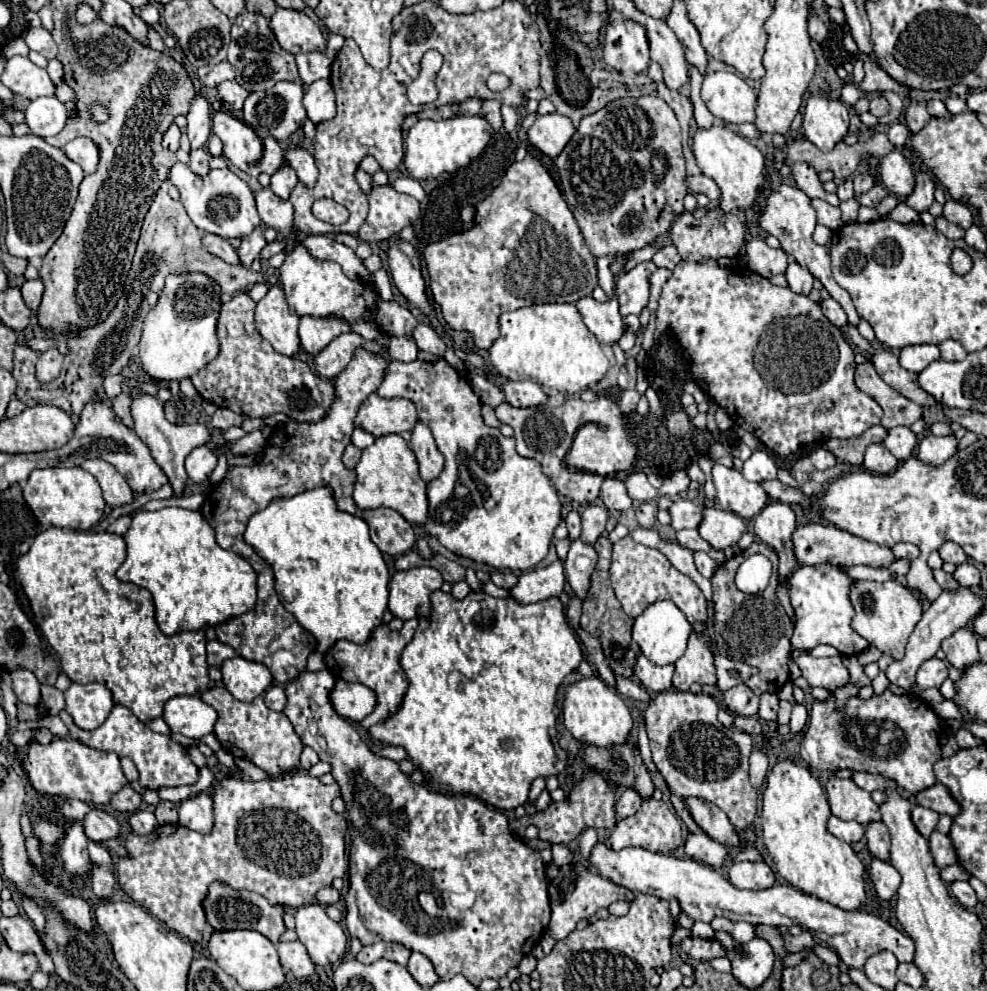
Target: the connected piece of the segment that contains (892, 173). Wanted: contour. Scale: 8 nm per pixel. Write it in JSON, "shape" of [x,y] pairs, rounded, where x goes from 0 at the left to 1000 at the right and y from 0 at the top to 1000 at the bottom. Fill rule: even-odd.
{"shape":[[[905,152],[893,160],[893,181],[895,181],[897,189],[911,201],[917,201],[927,189],[925,169],[909,152]]]}

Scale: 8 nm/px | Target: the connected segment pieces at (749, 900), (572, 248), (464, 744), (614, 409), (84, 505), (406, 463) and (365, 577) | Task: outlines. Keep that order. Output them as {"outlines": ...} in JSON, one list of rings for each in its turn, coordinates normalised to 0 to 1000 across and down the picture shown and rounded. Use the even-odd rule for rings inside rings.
{"outlines":[[[[603,851],[597,871],[615,887],[631,893],[643,901],[658,901],[670,907],[686,907],[690,919],[698,923],[702,929],[720,931],[724,925],[737,925],[741,929],[757,929],[763,933],[795,933],[803,935],[810,933],[814,939],[820,939],[836,954],[844,956],[852,970],[858,976],[866,976],[874,980],[876,970],[887,964],[889,960],[903,960],[915,972],[925,970],[927,954],[925,948],[909,939],[905,933],[895,929],[893,925],[880,923],[876,919],[856,919],[838,909],[832,909],[824,903],[816,903],[814,899],[801,893],[783,893],[771,899],[755,899],[741,893],[733,883],[728,883],[722,875],[706,871],[702,867],[686,867],[672,861],[662,861],[649,855],[635,855],[629,859],[617,857],[613,851]]],[[[534,156],[530,162],[522,162],[514,171],[499,195],[483,207],[481,227],[475,233],[461,235],[445,245],[433,247],[431,263],[437,282],[437,294],[449,312],[451,324],[463,334],[475,334],[483,352],[495,352],[504,344],[504,322],[508,316],[542,306],[585,306],[589,300],[599,298],[605,290],[605,261],[597,255],[587,227],[562,181],[540,156]]],[[[441,596],[439,602],[437,602],[437,613],[439,613],[437,625],[425,625],[425,633],[420,637],[420,643],[408,655],[408,661],[406,661],[406,673],[410,675],[410,679],[414,683],[414,695],[410,699],[408,711],[398,724],[394,724],[388,730],[378,732],[374,736],[374,740],[380,746],[388,748],[388,750],[410,754],[414,766],[427,776],[427,780],[433,782],[433,790],[441,798],[447,798],[447,800],[477,800],[477,802],[485,804],[487,808],[504,814],[504,816],[522,816],[526,812],[532,812],[538,790],[544,784],[552,784],[554,786],[558,782],[566,782],[572,776],[572,770],[574,770],[572,758],[568,762],[566,754],[564,754],[564,740],[562,740],[564,724],[562,724],[560,715],[562,715],[564,697],[566,697],[566,691],[568,691],[570,683],[587,673],[587,669],[591,667],[591,659],[589,659],[589,653],[587,653],[579,633],[574,631],[572,613],[570,613],[570,608],[564,602],[558,602],[554,606],[546,606],[546,608],[540,608],[540,610],[528,610],[528,608],[524,608],[520,604],[502,604],[502,602],[497,602],[497,600],[489,598],[489,596],[477,596],[467,606],[461,604],[457,598]],[[459,675],[463,675],[465,679],[469,679],[475,685],[475,689],[467,697],[459,697],[453,691],[453,683],[455,683],[455,679]]],[[[579,401],[566,411],[546,409],[546,411],[534,411],[534,413],[524,413],[524,411],[516,409],[514,405],[510,405],[508,409],[504,409],[502,417],[504,417],[504,423],[508,427],[514,427],[522,433],[524,457],[530,459],[530,461],[544,463],[550,471],[550,477],[558,481],[566,499],[572,499],[572,502],[576,502],[579,506],[583,506],[587,510],[597,510],[607,502],[609,481],[605,477],[574,471],[572,469],[572,459],[576,457],[581,441],[583,441],[583,437],[589,429],[593,429],[593,427],[625,429],[625,425],[631,425],[631,419],[629,419],[623,405],[619,405],[615,401],[605,401],[603,405],[593,407],[587,401]]],[[[82,471],[72,473],[35,473],[27,487],[23,489],[23,502],[31,516],[35,518],[37,526],[44,530],[90,536],[104,524],[106,506],[102,502],[102,491],[98,489],[96,481]]],[[[394,437],[390,441],[382,441],[376,451],[368,453],[368,459],[360,475],[362,475],[362,487],[358,504],[366,514],[396,512],[404,516],[414,528],[431,528],[435,516],[433,487],[425,481],[422,463],[406,439]]],[[[323,491],[293,504],[277,504],[264,520],[256,520],[246,538],[250,550],[258,554],[262,562],[275,572],[279,580],[279,594],[289,615],[295,617],[301,627],[319,641],[321,655],[329,659],[339,647],[354,645],[358,649],[370,649],[388,625],[394,604],[394,576],[384,552],[374,544],[374,532],[366,522],[343,516],[337,502],[337,493]]]]}

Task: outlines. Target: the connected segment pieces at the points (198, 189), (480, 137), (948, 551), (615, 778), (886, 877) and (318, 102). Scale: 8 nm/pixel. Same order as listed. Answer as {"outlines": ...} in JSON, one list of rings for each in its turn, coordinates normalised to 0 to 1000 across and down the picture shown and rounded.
{"outlines":[[[[177,164],[171,175],[171,183],[181,191],[183,205],[200,231],[218,235],[222,239],[250,239],[264,219],[258,211],[258,197],[248,183],[244,183],[234,171],[214,171],[208,179],[198,177],[191,166]]],[[[485,116],[479,118],[457,118],[447,122],[427,120],[422,122],[410,140],[410,158],[408,164],[412,166],[412,173],[420,181],[439,181],[447,175],[459,175],[465,169],[471,169],[477,160],[481,160],[495,140],[499,138],[499,128]]],[[[964,546],[957,548],[957,550],[953,550],[951,560],[953,560],[955,566],[968,568],[968,570],[974,570],[974,568],[980,568],[980,566],[982,566],[982,562],[978,560],[978,556],[976,556],[970,548],[964,548]]],[[[639,750],[623,754],[597,752],[593,756],[593,772],[613,780],[615,788],[619,790],[643,794],[651,806],[658,806],[662,802],[662,788],[656,780],[656,774],[651,772],[647,756]]],[[[884,867],[882,889],[884,889],[887,899],[893,907],[903,907],[913,893],[913,883],[909,881],[909,877],[905,877],[905,873],[901,869]]],[[[333,80],[317,82],[307,98],[311,118],[321,126],[325,122],[339,118],[339,94]]]]}

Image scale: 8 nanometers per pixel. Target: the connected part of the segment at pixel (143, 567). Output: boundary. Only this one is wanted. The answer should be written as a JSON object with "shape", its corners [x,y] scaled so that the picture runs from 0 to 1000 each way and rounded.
{"shape":[[[183,512],[141,516],[135,520],[135,528],[127,538],[127,546],[129,546],[129,564],[119,574],[119,582],[123,586],[147,592],[155,600],[159,629],[167,641],[177,641],[183,637],[208,637],[210,633],[224,631],[258,613],[260,578],[244,560],[228,556],[220,550],[218,536],[202,516],[191,516]]]}

